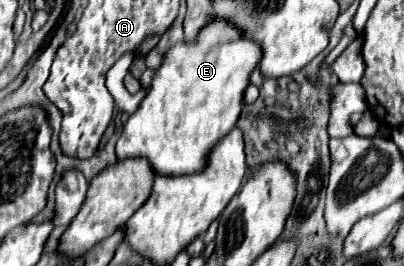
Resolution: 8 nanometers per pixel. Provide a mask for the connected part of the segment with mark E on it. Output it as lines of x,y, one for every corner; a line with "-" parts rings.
210,22
198,36
196,44
176,44
162,60
140,108
126,120
116,142
116,158
146,158
158,176
188,176
202,172
208,166
210,150
236,126
242,110
244,90
250,72
260,62
260,46
236,30
230,22

